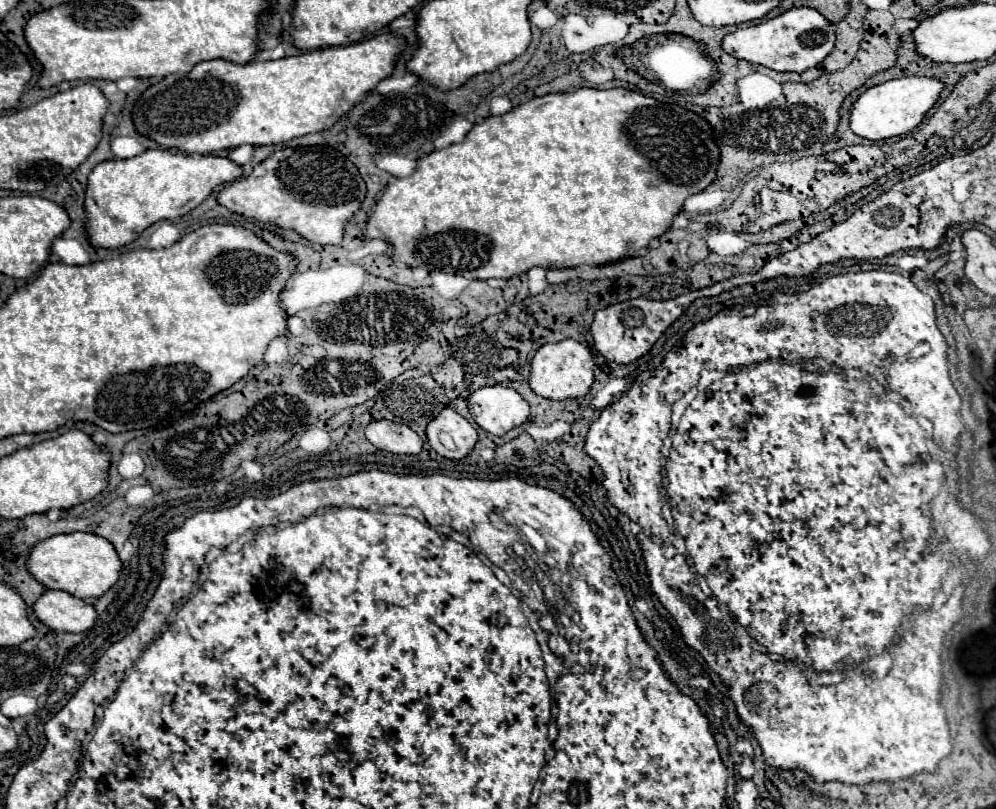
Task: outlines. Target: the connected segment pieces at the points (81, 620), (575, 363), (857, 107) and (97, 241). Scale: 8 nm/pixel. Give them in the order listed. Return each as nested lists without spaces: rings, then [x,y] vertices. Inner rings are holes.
[[[51,591],[39,595],[33,603],[33,615],[57,633],[83,633],[95,625],[95,607],[65,591]]]
[[[563,339],[559,343],[545,343],[535,351],[535,357],[531,361],[531,373],[529,373],[529,385],[537,395],[543,395],[547,399],[567,399],[567,397],[583,397],[587,395],[591,383],[593,383],[593,355],[591,351],[573,339]]]
[[[901,77],[863,91],[849,111],[849,127],[855,135],[869,141],[883,141],[913,131],[925,113],[935,105],[943,83],[927,77]]]
[[[147,149],[133,159],[111,159],[99,163],[87,181],[85,191],[85,235],[93,247],[117,249],[139,237],[141,231],[163,219],[175,219],[199,203],[209,193],[229,181],[239,179],[243,169],[219,155],[185,155],[167,149]]]

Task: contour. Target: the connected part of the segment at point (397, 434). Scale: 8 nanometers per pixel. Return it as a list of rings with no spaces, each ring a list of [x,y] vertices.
[[[387,419],[371,421],[365,429],[365,435],[377,449],[385,449],[399,455],[417,455],[423,447],[421,437],[409,425]]]

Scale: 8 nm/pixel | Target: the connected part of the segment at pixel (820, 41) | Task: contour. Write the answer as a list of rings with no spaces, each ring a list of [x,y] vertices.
[[[793,7],[773,19],[767,19],[747,29],[737,29],[735,33],[727,33],[723,37],[723,51],[737,59],[765,65],[773,71],[797,71],[797,73],[819,65],[831,53],[833,45],[835,45],[833,25],[821,13],[809,7]]]

